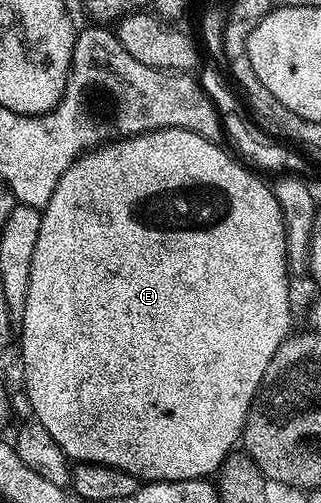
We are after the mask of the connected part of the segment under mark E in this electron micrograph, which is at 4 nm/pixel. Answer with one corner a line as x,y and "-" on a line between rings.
162,127
156,131
145,131
141,135
120,137
101,147
94,148
76,159
53,189
53,195
41,208
41,231
37,233
37,245
33,248
33,265
29,268
29,297
25,297
25,313
21,320
23,326
23,382
29,399
33,403
35,419
45,429
49,429
49,437
61,445
67,454
68,460
80,463
100,463
121,469
125,473
135,476
140,481
153,479
202,479
211,477
223,466
228,455
232,454
231,447
240,442
243,427
247,423
247,414
255,394
259,391
261,381
265,377
265,369
269,369
269,361
273,361
273,353
292,334
291,328
291,283
289,278
289,264
287,262
287,226
281,213
281,205
277,201
270,182
266,183
250,166
244,165
230,150
222,151
219,143
211,143
197,133
185,130
184,127

